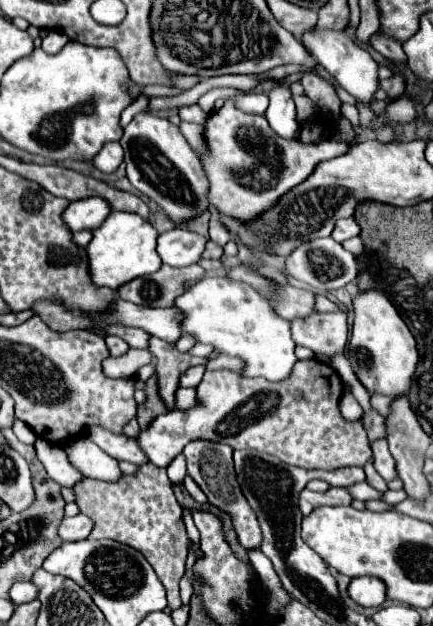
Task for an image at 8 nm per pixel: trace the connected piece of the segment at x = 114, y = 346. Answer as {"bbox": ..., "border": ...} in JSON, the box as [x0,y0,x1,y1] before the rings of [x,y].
{"bbox":[106,335,130,357],"border":[[[106,335],[106,345],[108,345],[112,357],[120,357],[120,355],[124,355],[130,349],[128,343],[124,343],[124,339],[112,337],[112,335]]]}

